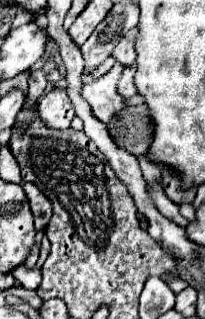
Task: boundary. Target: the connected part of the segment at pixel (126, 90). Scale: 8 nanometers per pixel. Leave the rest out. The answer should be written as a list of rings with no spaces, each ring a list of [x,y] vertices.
[[[129,66],[123,70],[123,76],[119,80],[119,94],[125,98],[131,98],[137,94],[135,84],[133,84],[133,76],[135,76],[135,66]]]

